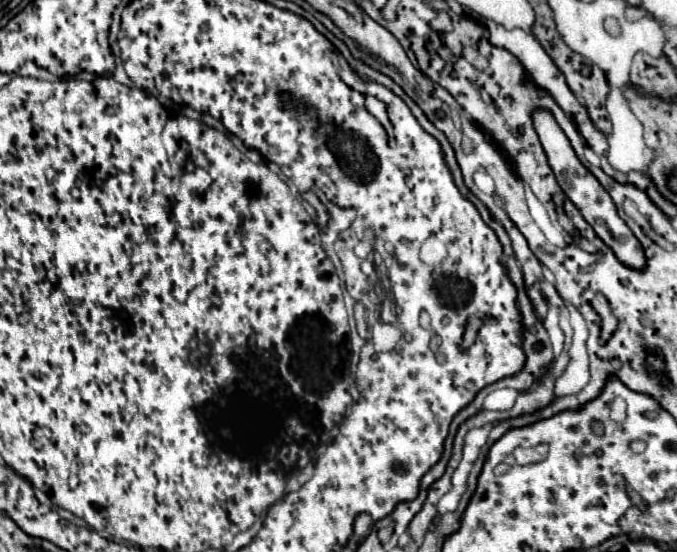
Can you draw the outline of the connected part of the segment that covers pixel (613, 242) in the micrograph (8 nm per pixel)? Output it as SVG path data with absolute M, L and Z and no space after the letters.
M536 108L536 112L532 112L532 122L534 122L536 134L538 134L540 142L542 142L542 148L546 152L546 156L548 156L548 164L550 164L554 176L556 176L556 182L566 192L566 196L572 200L572 204L580 210L584 220L614 250L614 254L618 256L620 262L624 262L630 268L644 268L644 250L642 250L638 238L632 234L632 230L618 216L612 198L602 188L598 178L592 176L592 172L580 162L580 158L576 156L572 144L568 144L568 138L564 136L562 128L556 124L554 116L548 110L544 110L544 108Z

